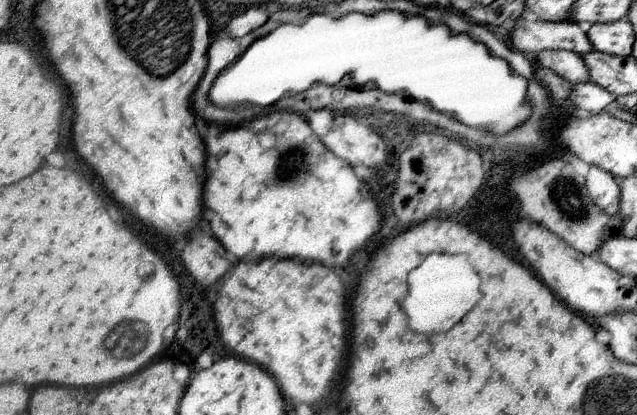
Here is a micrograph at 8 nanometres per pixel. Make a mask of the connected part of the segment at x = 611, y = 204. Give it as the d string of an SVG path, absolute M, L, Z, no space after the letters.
M590 165L588 176L584 179L585 191L599 208L609 215L619 213L620 191L618 179L601 167Z

